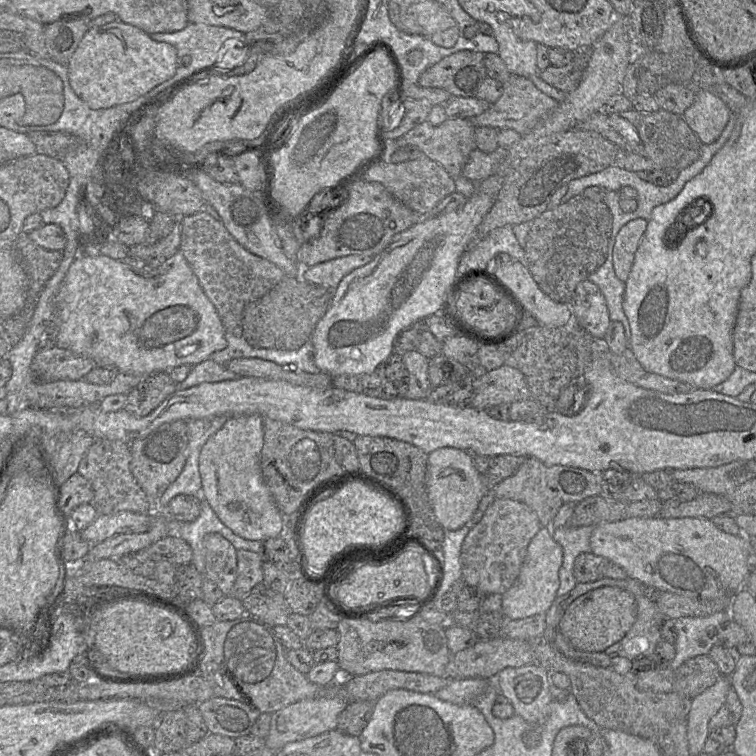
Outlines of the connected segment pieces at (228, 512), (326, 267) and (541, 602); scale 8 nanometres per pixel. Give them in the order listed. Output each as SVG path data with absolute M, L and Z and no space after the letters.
M261 415L231 416L209 437L199 456L201 499L209 503L221 522L236 535L262 542L280 536L283 515L262 476L260 460L263 442Z
M348 255L302 268L303 280L335 290L341 280L353 270L370 263L375 256Z
M542 527L528 545L525 560L515 583L502 594L502 614L507 620L520 620L548 611L557 597L562 562L561 545L553 539L550 527Z

